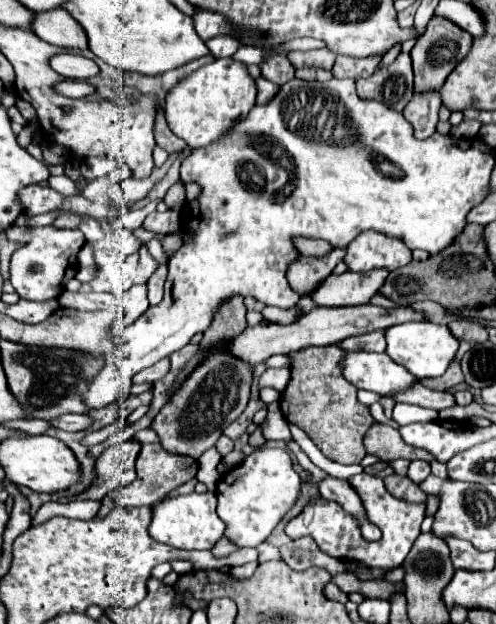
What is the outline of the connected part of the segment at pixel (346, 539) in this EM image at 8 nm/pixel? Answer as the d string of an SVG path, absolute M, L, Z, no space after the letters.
M368 473L354 475L354 477L348 479L348 483L362 497L362 503L368 511L368 519L374 525L380 527L380 531L382 531L380 541L376 541L376 543L366 541L360 535L360 527L358 527L356 519L352 515L346 515L342 511L342 507L338 507L338 503L330 503L326 499L316 499L312 503L308 503L304 507L304 511L286 525L286 533L292 539L312 537L324 553L328 553L330 557L336 557L336 559L364 563L364 565L374 567L374 569L394 569L394 567L398 567L402 563L402 559L408 555L414 539L420 535L420 525L426 517L426 503L398 501L396 497L392 497L386 491L384 481L380 477L374 477L374 475L368 475Z

